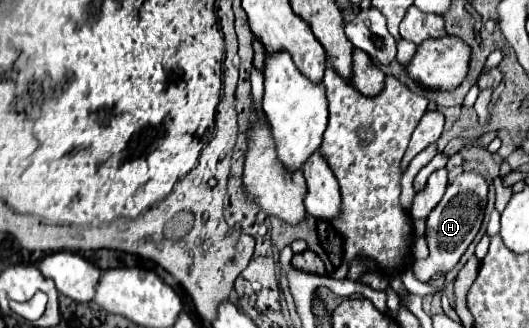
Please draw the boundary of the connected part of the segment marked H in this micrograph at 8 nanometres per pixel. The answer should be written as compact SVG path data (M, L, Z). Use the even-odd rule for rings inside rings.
M465 171L461 173L453 183L447 185L447 191L439 205L429 213L427 217L427 245L429 245L429 257L425 261L417 261L413 265L413 273L419 281L431 279L435 273L451 271L461 255L467 251L471 241L475 239L481 221L483 221L483 211L487 205L487 183L477 171Z

